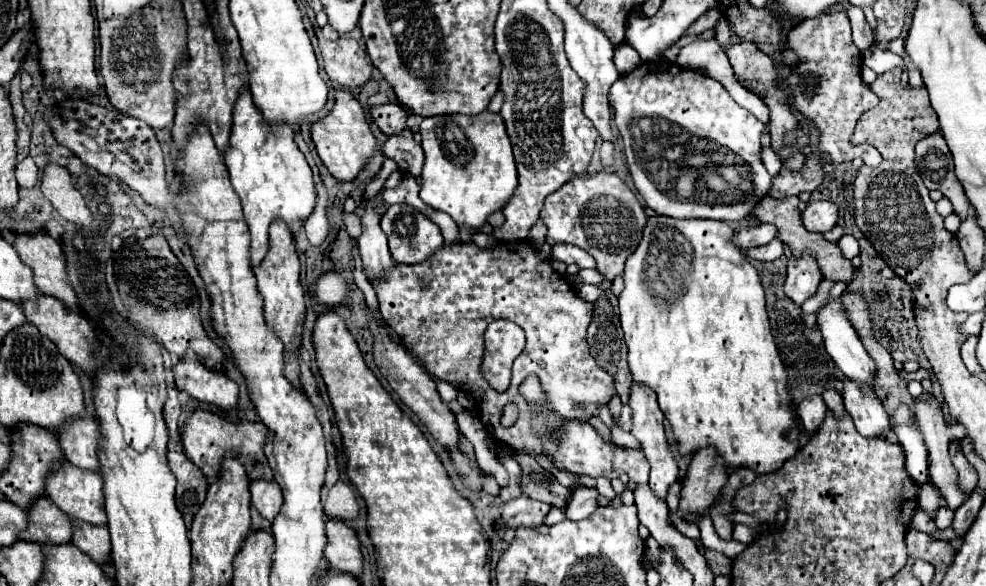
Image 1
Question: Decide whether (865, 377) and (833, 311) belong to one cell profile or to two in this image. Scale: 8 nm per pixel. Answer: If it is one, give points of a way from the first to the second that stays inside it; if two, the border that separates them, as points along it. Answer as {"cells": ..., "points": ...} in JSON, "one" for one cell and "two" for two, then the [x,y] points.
{"cells":"one","points":[[848,358]]}

